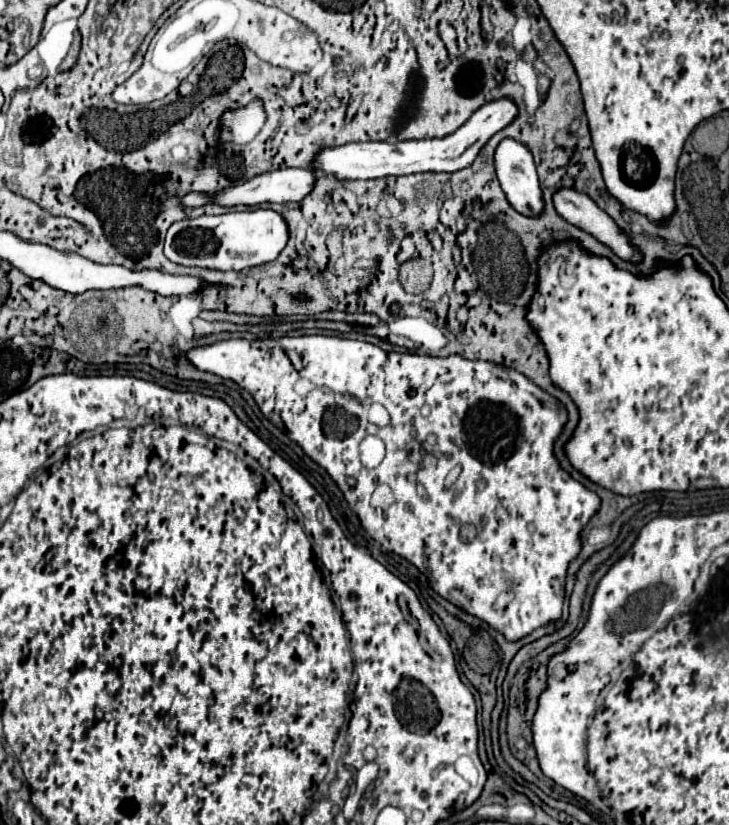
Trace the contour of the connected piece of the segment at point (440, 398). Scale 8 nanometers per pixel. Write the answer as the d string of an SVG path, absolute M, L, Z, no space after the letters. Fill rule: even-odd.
M300 336L300 338L266 338L266 340L244 340L244 338L230 338L230 340L222 340L222 342L214 342L210 346L200 346L200 348L192 348L186 352L186 360L196 366L198 370L204 372L212 372L220 378L228 378L234 380L240 388L244 388L246 392L252 394L252 398L256 400L258 408L262 410L262 414L268 418L272 416L272 412L276 412L290 436L290 440L294 440L316 464L320 464L330 478L338 484L338 488L342 490L346 502L350 504L350 508L356 512L356 516L360 518L364 530L376 540L380 542L382 550L386 552L394 552L398 556L402 556L404 560L412 562L420 572L428 572L430 570L430 586L436 594L440 594L444 600L452 602L454 606L462 608L464 612L484 620L490 628L502 632L506 636L506 640L520 640L524 636L528 636L530 632L534 632L540 626L546 626L548 622L556 622L562 618L562 604L564 604L564 586L566 586L566 572L568 566L574 558L578 558L580 550L582 550L582 540L580 540L580 532L586 528L588 520L600 510L600 498L598 494L594 494L592 490L588 490L586 486L582 486L580 482L576 482L556 460L554 456L554 442L556 438L562 434L564 424L568 422L568 412L564 408L564 404L560 400L556 400L554 396L550 396L548 392L544 392L542 388L538 388L530 378L526 378L524 374L520 374L518 370L494 364L494 362L482 362L482 360L466 360L462 356L448 356L448 358L434 358L434 356L420 356L420 354L400 354L400 352L386 352L378 346L368 342L360 342L360 340L352 340L349 338L340 338L338 336ZM380 402L384 404L384 408L390 412L390 424L386 428L376 428L374 424L368 422L366 418L366 410L374 404ZM368 434L376 434L384 440L386 444L386 456L382 460L382 464L374 470L368 470L360 464L360 456L358 456L358 444L362 440L362 436ZM454 466L462 466L462 472L458 476L458 480L444 490L442 482L444 476L454 468ZM430 478L430 486L432 488L424 488L424 484L420 484L422 480ZM378 484L388 484L394 490L394 498L396 502L388 508L372 508L370 506L370 496L374 492L374 488ZM512 588L514 590L514 600L508 602L504 608L496 606L496 598L500 592Z

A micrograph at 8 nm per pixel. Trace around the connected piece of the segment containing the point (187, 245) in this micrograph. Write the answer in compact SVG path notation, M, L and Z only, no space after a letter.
M274 210L226 212L220 216L200 216L174 222L168 228L164 256L182 266L200 266L214 270L244 270L276 260L288 242L288 226Z

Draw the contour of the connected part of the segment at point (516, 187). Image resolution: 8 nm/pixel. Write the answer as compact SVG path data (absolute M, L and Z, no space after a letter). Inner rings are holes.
M506 138L496 148L496 174L510 206L522 216L540 216L544 198L530 150Z

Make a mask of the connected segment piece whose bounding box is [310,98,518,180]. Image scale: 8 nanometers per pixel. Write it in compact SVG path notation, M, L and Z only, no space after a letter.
M502 98L484 104L478 108L466 124L462 124L454 134L432 140L396 140L396 142L350 142L344 146L322 148L318 156L314 156L310 168L318 170L326 176L336 176L338 180L368 180L382 176L402 176L416 172L458 172L468 168L482 146L504 126L508 126L518 114L518 108L512 100Z

